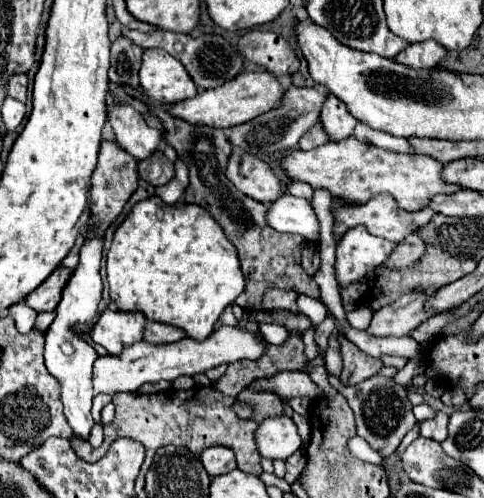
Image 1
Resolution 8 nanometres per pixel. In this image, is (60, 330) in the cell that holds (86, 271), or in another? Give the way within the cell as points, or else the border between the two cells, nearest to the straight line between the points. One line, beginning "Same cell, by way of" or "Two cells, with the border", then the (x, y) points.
Same cell, by way of (77, 307)

